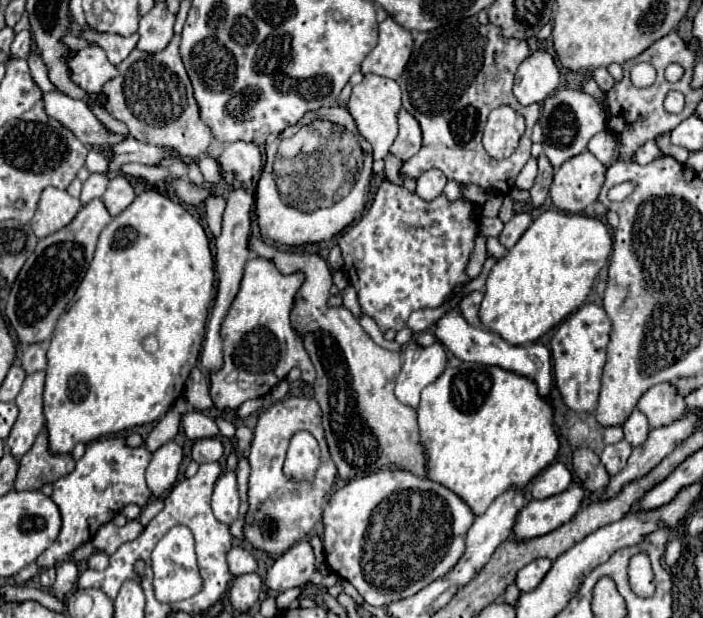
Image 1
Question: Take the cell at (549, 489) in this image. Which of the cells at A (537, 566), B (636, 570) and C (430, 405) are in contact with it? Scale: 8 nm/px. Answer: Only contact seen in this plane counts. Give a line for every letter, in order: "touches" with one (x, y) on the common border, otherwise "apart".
A: apart
B: apart
C: touches (541, 471)

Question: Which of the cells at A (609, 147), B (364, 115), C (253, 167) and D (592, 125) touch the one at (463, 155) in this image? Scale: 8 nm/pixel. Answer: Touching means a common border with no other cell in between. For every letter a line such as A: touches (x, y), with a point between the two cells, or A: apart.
A: apart
B: touches (400, 93)
C: apart
D: touches (539, 113)

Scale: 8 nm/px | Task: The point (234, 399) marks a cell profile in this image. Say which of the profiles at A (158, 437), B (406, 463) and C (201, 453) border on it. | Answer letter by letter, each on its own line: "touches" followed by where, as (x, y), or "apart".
A: apart
B: touches (291, 308)
C: apart

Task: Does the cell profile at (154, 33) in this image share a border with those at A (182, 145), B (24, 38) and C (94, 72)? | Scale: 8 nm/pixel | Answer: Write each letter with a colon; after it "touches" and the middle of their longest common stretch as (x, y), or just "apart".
A: touches (158, 51)
B: apart
C: apart

